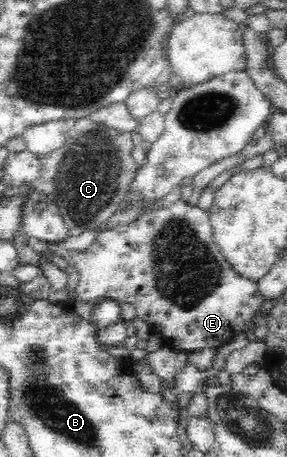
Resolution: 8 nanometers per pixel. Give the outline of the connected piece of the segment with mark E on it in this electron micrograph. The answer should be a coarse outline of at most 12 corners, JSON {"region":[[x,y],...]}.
{"region":[[184,199],[57,244],[73,299],[218,348],[263,305]]}

